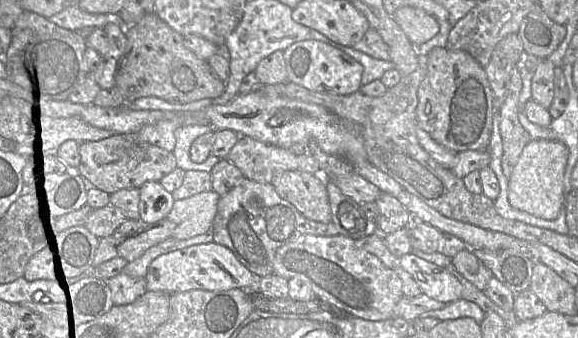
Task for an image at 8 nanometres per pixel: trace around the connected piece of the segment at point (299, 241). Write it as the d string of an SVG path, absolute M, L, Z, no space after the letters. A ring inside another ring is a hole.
M302 235L279 247L273 260L273 274L308 281L316 297L345 309L352 316L369 321L394 318L394 309L403 296L401 281L373 254L357 247L351 238Z

